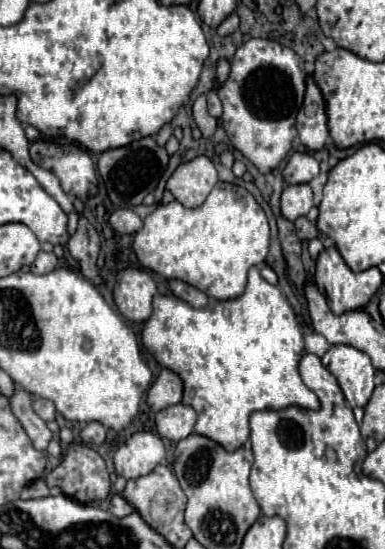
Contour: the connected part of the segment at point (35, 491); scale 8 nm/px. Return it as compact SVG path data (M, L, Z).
M43 478L31 482L31 484L21 492L21 498L23 498L23 500L31 500L31 498L45 498L45 496L49 496L49 486L45 484Z

